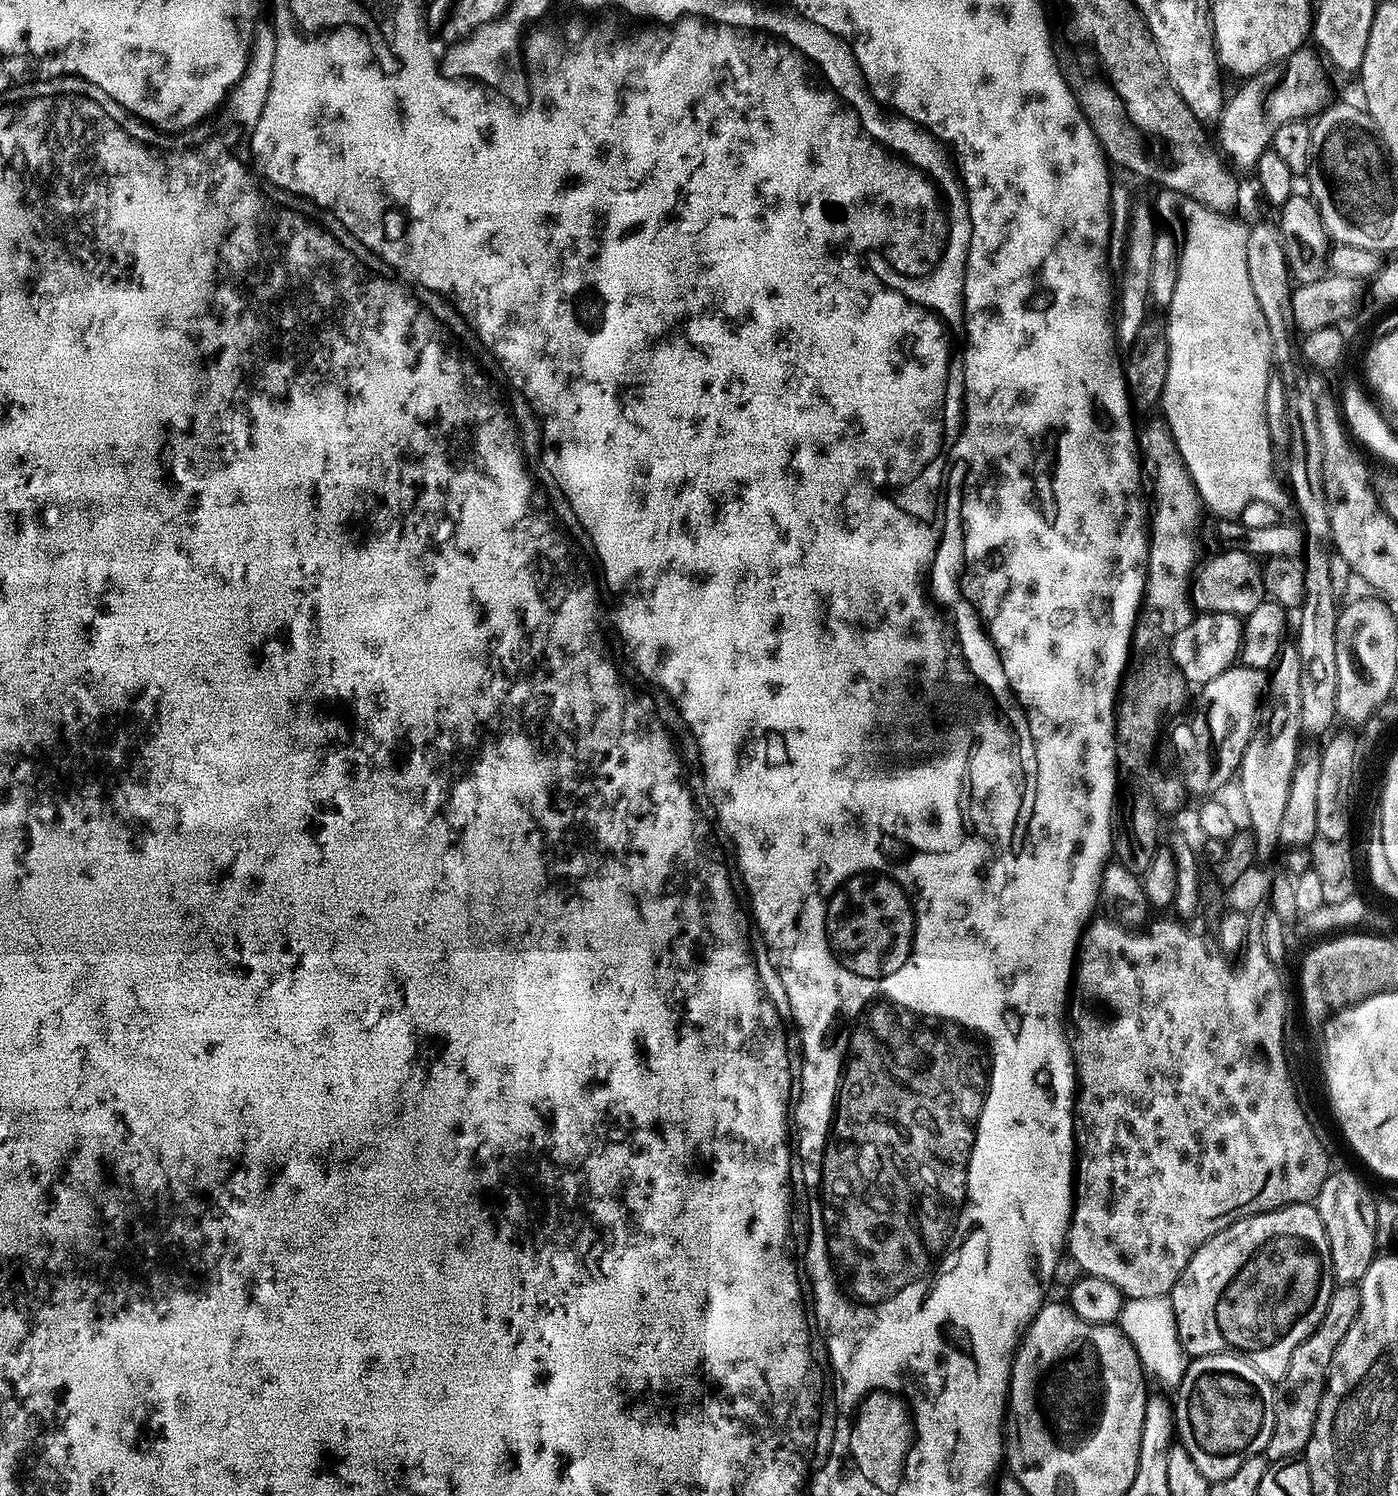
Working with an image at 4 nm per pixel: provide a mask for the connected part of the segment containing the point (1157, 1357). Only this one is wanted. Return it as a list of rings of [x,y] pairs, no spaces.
[[[1154,1295],[1125,1299],[1118,1326],[1134,1346],[1135,1352],[1139,1354],[1140,1364],[1144,1368],[1145,1375],[1170,1388],[1179,1387],[1187,1368],[1188,1358],[1177,1334],[1177,1320],[1174,1318],[1171,1297]]]

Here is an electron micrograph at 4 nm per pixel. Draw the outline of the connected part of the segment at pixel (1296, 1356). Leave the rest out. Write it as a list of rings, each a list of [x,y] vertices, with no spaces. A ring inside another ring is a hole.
[[[1337,1283],[1333,1287],[1330,1306],[1326,1308],[1322,1322],[1318,1322],[1316,1329],[1296,1347],[1294,1354],[1290,1354],[1285,1367],[1288,1369],[1285,1370],[1280,1384],[1278,1380],[1274,1434],[1270,1434],[1270,1442],[1266,1449],[1269,1461],[1287,1460],[1307,1449],[1318,1418],[1322,1394],[1328,1384],[1332,1359],[1342,1338],[1346,1338],[1346,1330],[1350,1330],[1350,1326],[1354,1326],[1354,1318],[1358,1318],[1358,1310],[1361,1306],[1362,1294],[1359,1283]]]

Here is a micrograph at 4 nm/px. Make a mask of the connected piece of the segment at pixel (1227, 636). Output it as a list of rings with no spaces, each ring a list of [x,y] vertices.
[[[1200,612],[1193,615],[1188,624],[1175,629],[1172,640],[1170,636],[1170,659],[1176,669],[1192,686],[1203,686],[1218,674],[1231,667],[1240,655],[1240,639],[1244,633],[1241,617],[1221,612]]]

